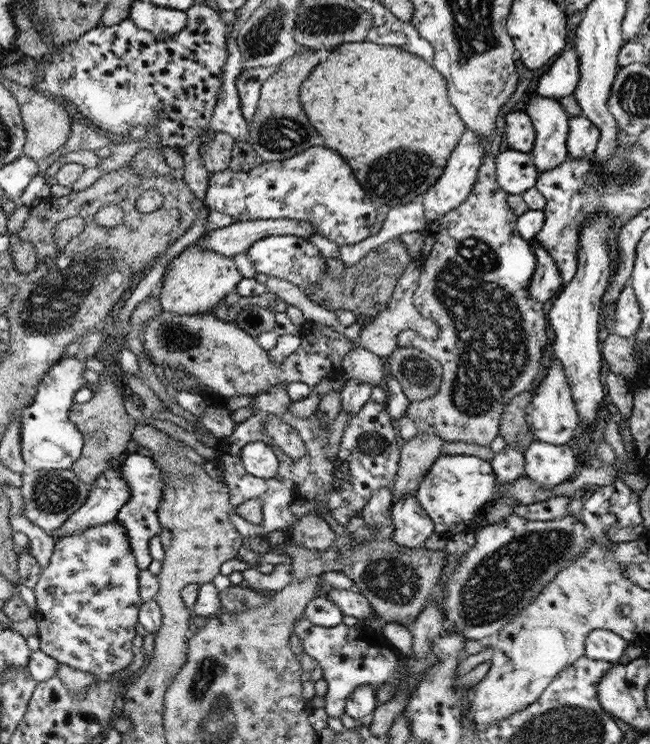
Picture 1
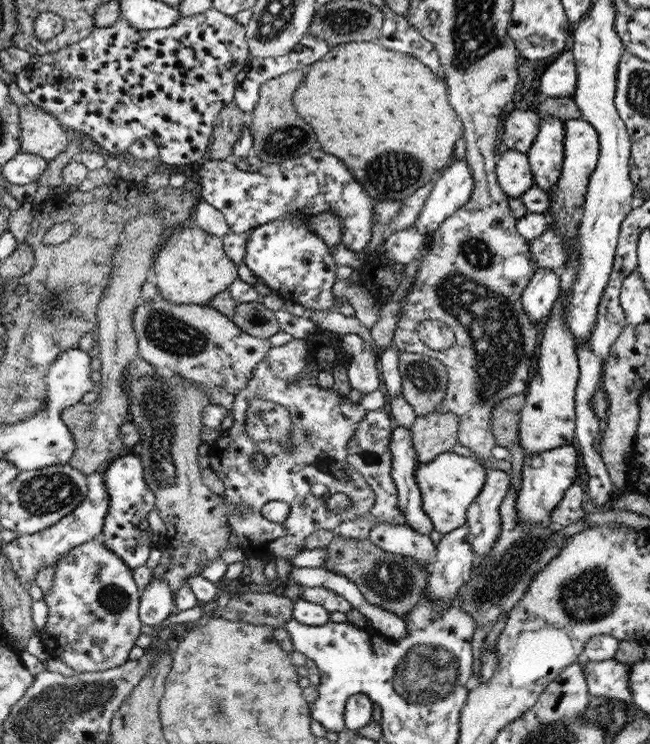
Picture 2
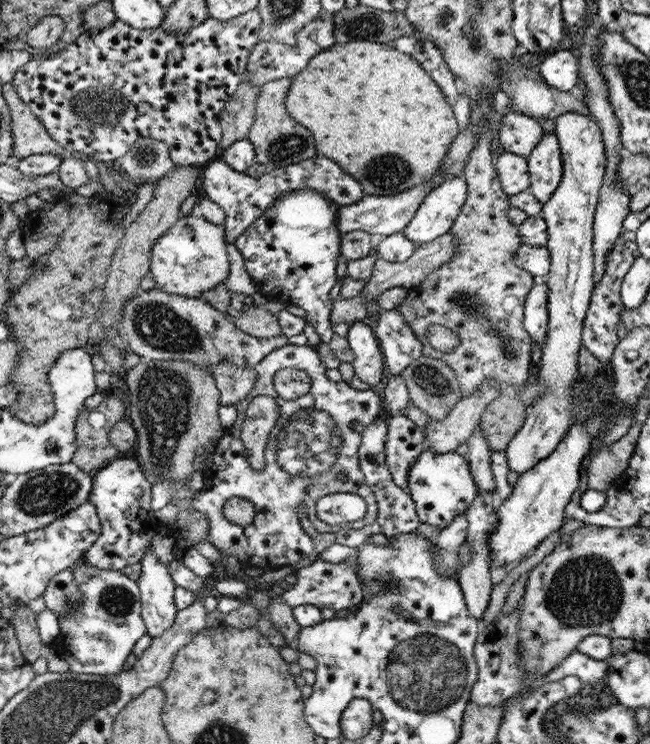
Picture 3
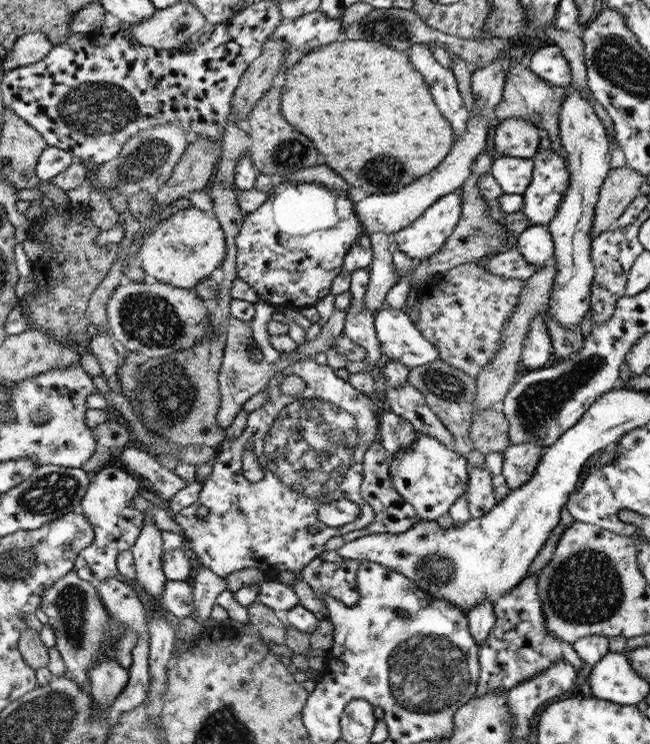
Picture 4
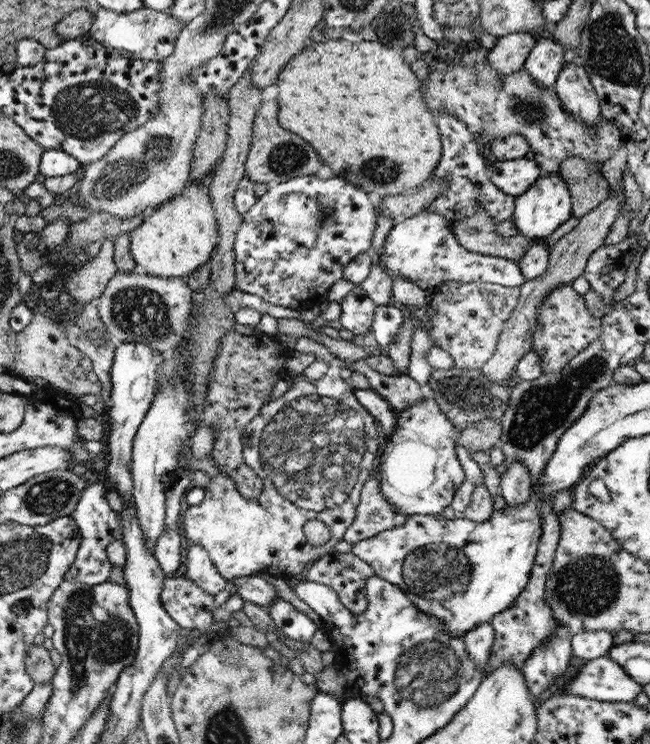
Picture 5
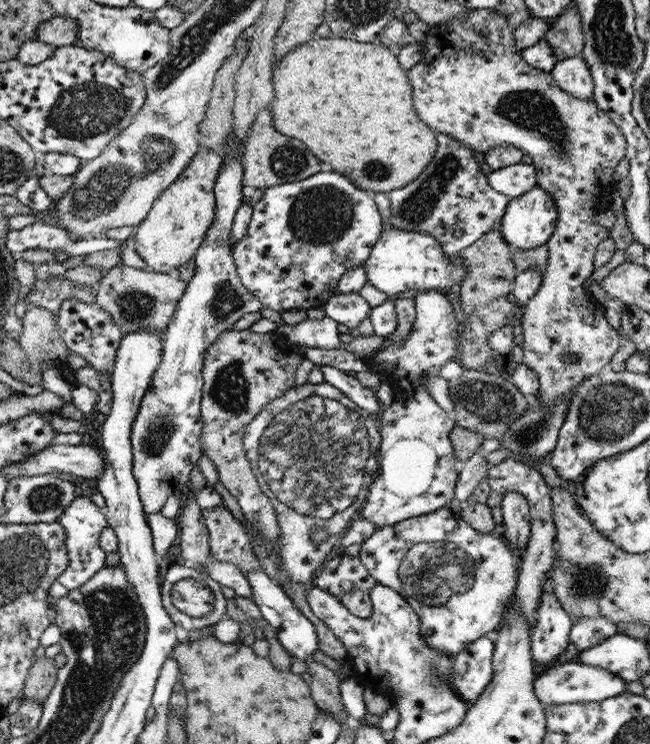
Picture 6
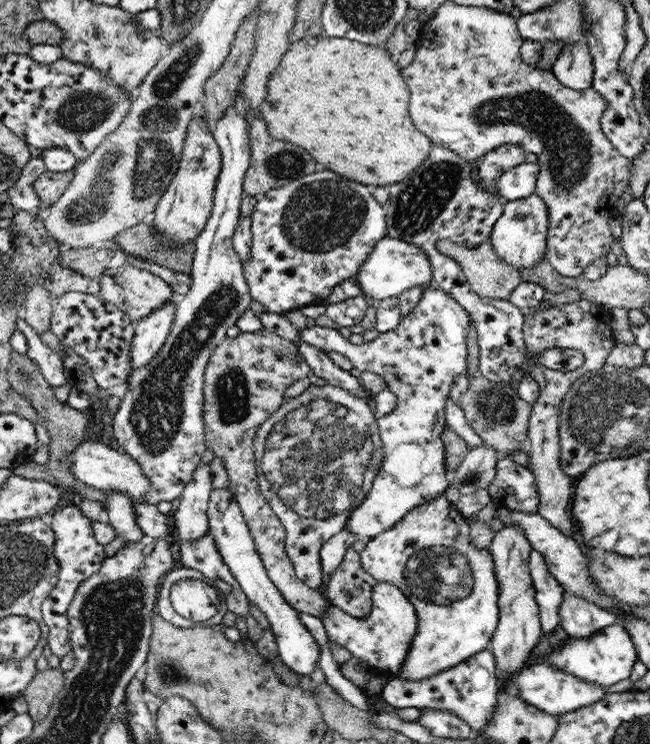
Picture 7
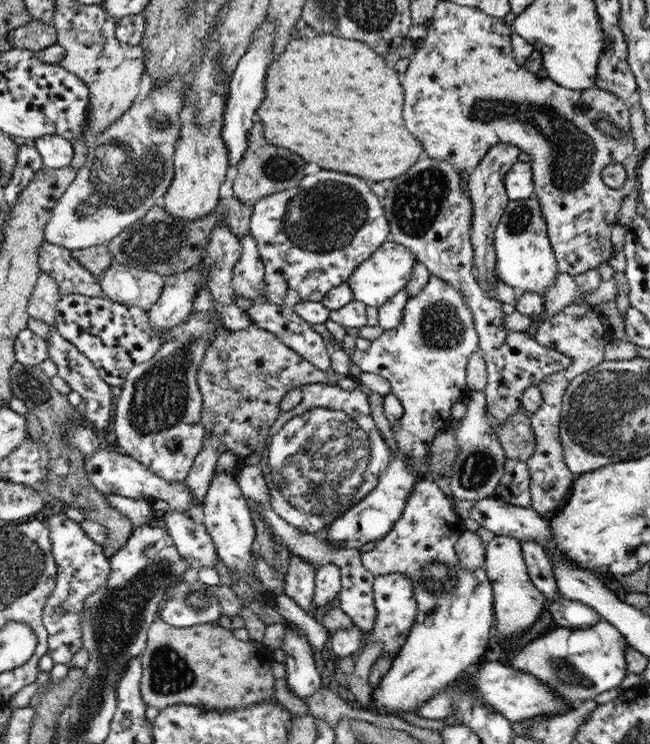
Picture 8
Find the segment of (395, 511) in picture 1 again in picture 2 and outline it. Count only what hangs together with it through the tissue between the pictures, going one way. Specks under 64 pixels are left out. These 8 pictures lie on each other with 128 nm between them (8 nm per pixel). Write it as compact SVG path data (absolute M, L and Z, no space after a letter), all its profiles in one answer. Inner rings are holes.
M394 428L389 442L392 457L391 475L394 479L398 508L406 517L407 526L421 535L429 535L434 530L433 522L424 514L421 492L415 481L417 454L409 428Z

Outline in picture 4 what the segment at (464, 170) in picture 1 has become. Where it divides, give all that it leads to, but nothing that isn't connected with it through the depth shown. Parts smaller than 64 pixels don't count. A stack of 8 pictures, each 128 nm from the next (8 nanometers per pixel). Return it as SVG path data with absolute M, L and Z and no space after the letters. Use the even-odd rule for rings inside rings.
M460 190L448 193L447 196L436 200L436 203L430 205L414 223L395 232L394 240L396 241L397 249L406 254L408 258L411 258L415 264L423 260L426 261L439 252L443 248L447 238L453 233L460 216L462 216L461 196L462 192Z

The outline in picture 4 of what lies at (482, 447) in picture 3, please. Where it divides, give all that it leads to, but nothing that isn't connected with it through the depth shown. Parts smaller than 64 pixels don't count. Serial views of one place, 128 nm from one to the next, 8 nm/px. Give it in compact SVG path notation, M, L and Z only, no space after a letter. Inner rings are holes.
M484 466L472 469L465 490L472 517L484 516L498 502L494 493L494 485L495 478Z

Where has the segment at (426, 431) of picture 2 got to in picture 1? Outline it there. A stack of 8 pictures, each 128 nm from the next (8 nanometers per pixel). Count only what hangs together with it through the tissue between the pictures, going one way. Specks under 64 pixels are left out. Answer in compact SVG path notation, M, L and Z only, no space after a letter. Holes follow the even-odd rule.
M418 431L404 443L399 450L399 467L391 491L391 506L402 495L414 495L431 464L441 455L441 446L444 446L445 441L437 434Z

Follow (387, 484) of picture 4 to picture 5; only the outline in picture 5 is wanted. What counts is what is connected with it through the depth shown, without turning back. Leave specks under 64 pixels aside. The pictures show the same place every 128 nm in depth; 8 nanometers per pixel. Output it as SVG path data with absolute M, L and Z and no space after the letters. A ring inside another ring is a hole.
M375 468L373 476L363 484L356 518L343 536L346 542L354 544L373 538L379 532L403 525L408 518L407 514L391 508L387 498L380 492L378 475L379 471Z

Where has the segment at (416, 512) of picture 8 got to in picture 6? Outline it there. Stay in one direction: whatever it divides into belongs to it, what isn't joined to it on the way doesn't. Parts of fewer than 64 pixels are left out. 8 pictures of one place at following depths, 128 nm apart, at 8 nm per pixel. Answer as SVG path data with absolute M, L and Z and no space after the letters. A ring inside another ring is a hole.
M448 506L376 529L362 543L358 557L370 576L399 592L414 609L422 624L424 643L430 649L454 656L480 637L493 635L511 596L516 592L522 562L522 556L517 554L517 550L509 548L504 533L498 533L495 529L488 534L478 532Z

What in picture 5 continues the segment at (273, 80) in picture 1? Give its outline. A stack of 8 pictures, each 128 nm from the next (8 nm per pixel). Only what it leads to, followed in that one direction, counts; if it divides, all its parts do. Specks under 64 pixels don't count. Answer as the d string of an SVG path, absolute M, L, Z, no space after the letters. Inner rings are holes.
M277 99L262 101L255 114L253 137L245 166L245 176L254 184L286 183L300 176L314 175L322 168L318 154L306 140L278 126L278 102Z

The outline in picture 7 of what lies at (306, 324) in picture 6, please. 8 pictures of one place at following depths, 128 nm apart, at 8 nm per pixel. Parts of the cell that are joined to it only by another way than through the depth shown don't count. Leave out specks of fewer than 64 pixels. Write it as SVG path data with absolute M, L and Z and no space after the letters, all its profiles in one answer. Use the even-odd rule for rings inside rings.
M431 285L425 287L418 304L406 316L401 317L400 324L393 331L379 333L372 342L352 344L342 337L338 330L319 325L301 330L299 334L301 341L314 345L326 353L338 352L348 358L354 368L380 375L385 380L387 388L397 396L395 409L386 415L378 415L378 430L384 449L383 463L366 498L349 514L343 528L355 534L358 539L369 540L387 531L415 506L444 495L448 486L452 486L451 475L445 470L445 448L441 434L448 429L444 410L450 388L455 384L457 376L467 372L467 343L471 340L469 324L471 318L466 309L452 299L452 296Z

